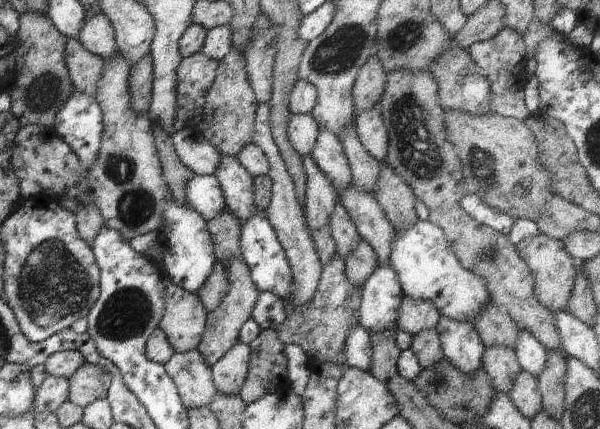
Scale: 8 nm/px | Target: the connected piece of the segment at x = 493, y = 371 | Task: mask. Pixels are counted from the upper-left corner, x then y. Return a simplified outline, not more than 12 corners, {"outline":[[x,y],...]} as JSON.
{"outline":[[484,350],[482,368],[493,388],[507,396],[522,371],[515,351]]}

